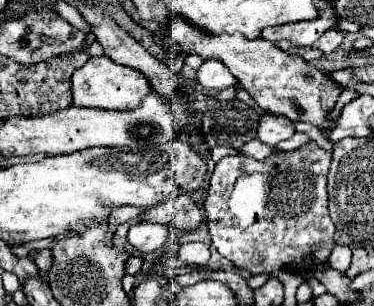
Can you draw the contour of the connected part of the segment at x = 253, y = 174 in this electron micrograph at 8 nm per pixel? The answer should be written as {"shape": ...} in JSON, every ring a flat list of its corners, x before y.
{"shape":[[309,142,291,152,273,152,267,160,259,162,249,156,223,158,209,180,207,198,203,204,207,228,215,250,231,260,237,268,255,274,271,274,277,270,307,270,327,264,335,242,335,226,327,210,327,170,331,152]]}

